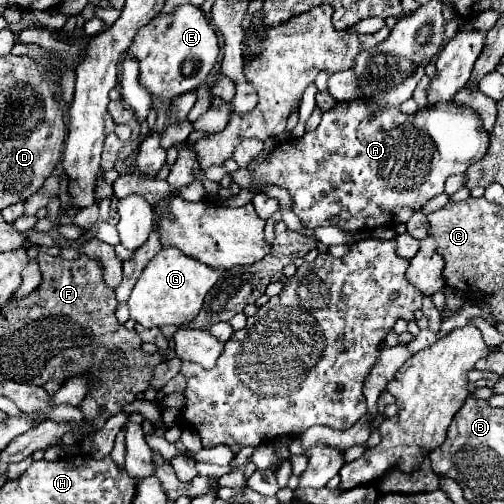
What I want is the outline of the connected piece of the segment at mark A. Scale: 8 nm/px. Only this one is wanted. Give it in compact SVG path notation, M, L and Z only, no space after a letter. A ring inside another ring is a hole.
M361 98L361 100L355 100L355 102L341 102L333 110L323 112L321 124L313 132L305 132L303 138L289 138L287 142L277 144L265 158L255 156L249 162L249 170L253 168L253 182L255 184L259 184L259 186L279 186L279 188L289 190L289 194L293 198L293 212L307 228L337 226L341 230L373 230L373 228L385 226L389 222L391 224L407 222L415 210L423 208L433 196L443 192L443 184L449 176L463 174L471 164L475 164L479 158L483 158L483 154L487 152L485 138L489 138L489 132L485 132L483 124L481 124L481 118L471 108L463 108L463 106L453 104L453 102L439 102L433 108L423 108L415 114L403 114L399 108L393 108L393 106L381 108L375 100L363 100Z

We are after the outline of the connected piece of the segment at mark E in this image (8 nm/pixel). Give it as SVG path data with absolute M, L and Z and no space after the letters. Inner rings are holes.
M179 6L175 14L155 16L147 26L139 30L133 38L131 52L139 58L139 82L145 90L161 100L173 100L185 92L195 90L205 84L215 64L219 62L219 38L213 26L203 16L197 6ZM187 60L195 62L195 70L191 74L183 74L183 64Z

